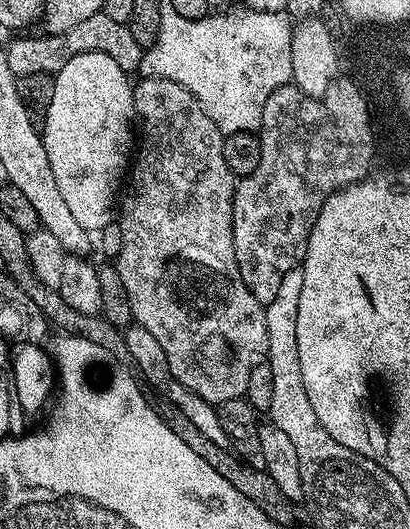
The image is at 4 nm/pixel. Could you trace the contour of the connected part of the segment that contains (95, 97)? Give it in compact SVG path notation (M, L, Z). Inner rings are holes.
M83 52L79 56L71 56L71 60L63 64L63 68L53 79L51 108L47 108L40 136L47 152L47 161L51 164L51 173L55 176L55 185L59 187L67 209L75 215L77 223L83 224L83 228L90 232L103 229L112 218L114 221L119 191L131 166L131 147L135 142L135 115L134 83L129 82L129 78L127 71L119 68L119 64L115 64L115 60L107 56L107 52Z

